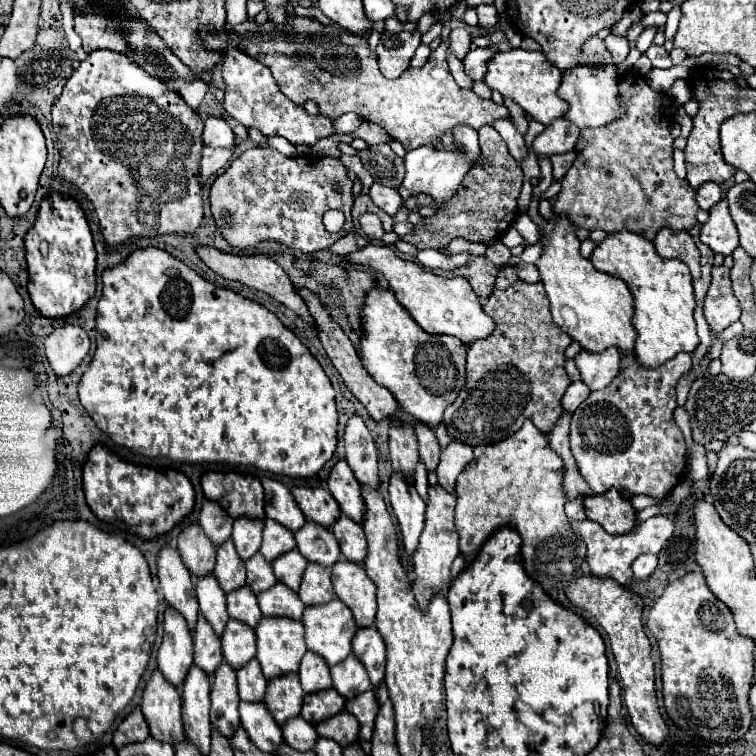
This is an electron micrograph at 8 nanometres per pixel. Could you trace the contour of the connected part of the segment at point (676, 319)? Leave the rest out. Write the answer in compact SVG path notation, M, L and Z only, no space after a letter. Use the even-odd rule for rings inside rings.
M619 230L607 234L603 242L591 254L591 264L607 274L619 276L629 286L635 298L633 326L637 330L635 358L643 366L659 366L671 360L679 352L693 352L699 346L695 334L695 298L691 286L691 274L685 262L677 258L661 258L651 240L631 230Z

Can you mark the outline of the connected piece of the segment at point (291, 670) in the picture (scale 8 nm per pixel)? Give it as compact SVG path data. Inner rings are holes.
M261 618L257 624L257 660L267 680L295 674L307 652L303 624L285 618Z

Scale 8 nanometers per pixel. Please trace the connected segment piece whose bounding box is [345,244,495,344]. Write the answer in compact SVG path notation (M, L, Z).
M367 244L365 248L359 248L347 254L345 260L351 264L375 268L377 272L381 272L389 282L397 300L403 304L403 308L407 308L407 312L429 334L451 334L451 336L457 336L463 344L471 344L475 340L489 336L495 328L493 320L483 312L471 284L463 276L455 276L455 278L437 276L415 262L403 260L389 246L377 246L377 244Z

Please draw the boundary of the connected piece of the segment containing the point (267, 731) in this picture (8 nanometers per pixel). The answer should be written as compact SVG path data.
M239 704L239 714L241 714L241 726L249 734L251 742L263 750L275 754L277 748L283 744L281 728L277 726L275 718L269 714L265 704Z

